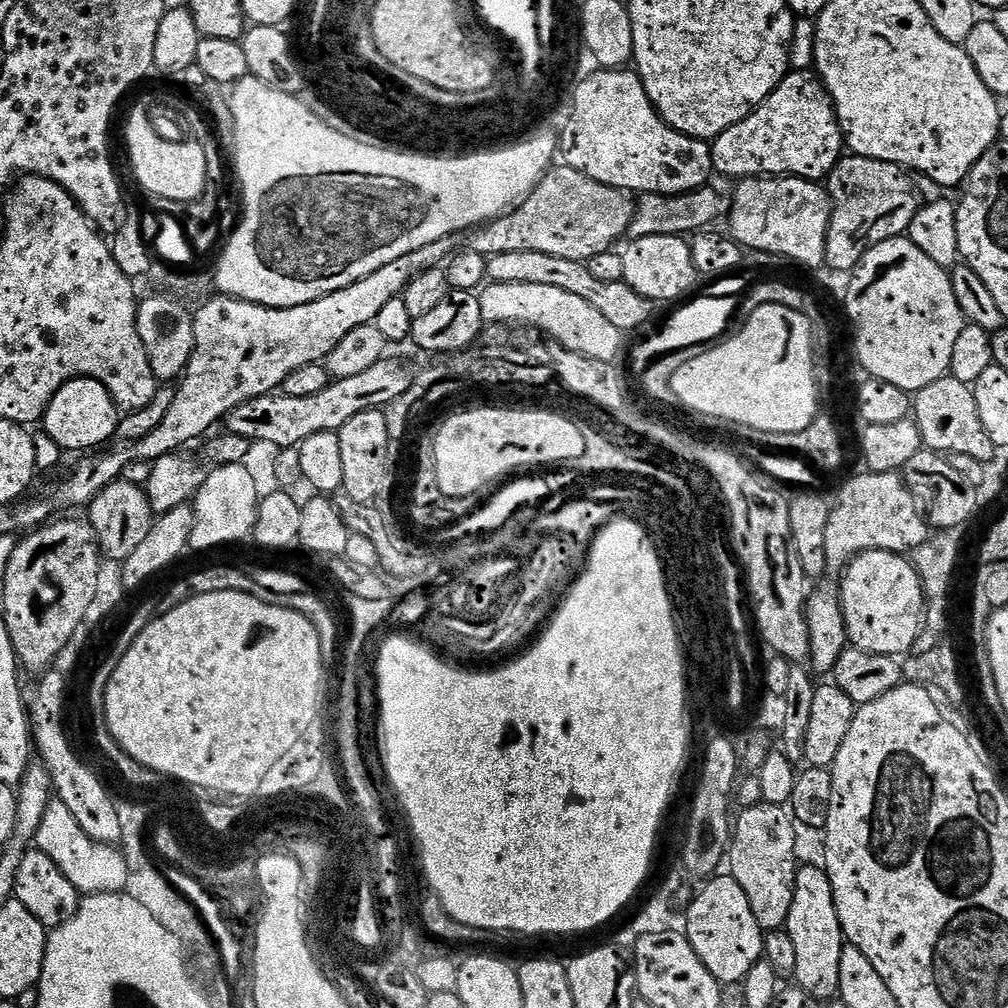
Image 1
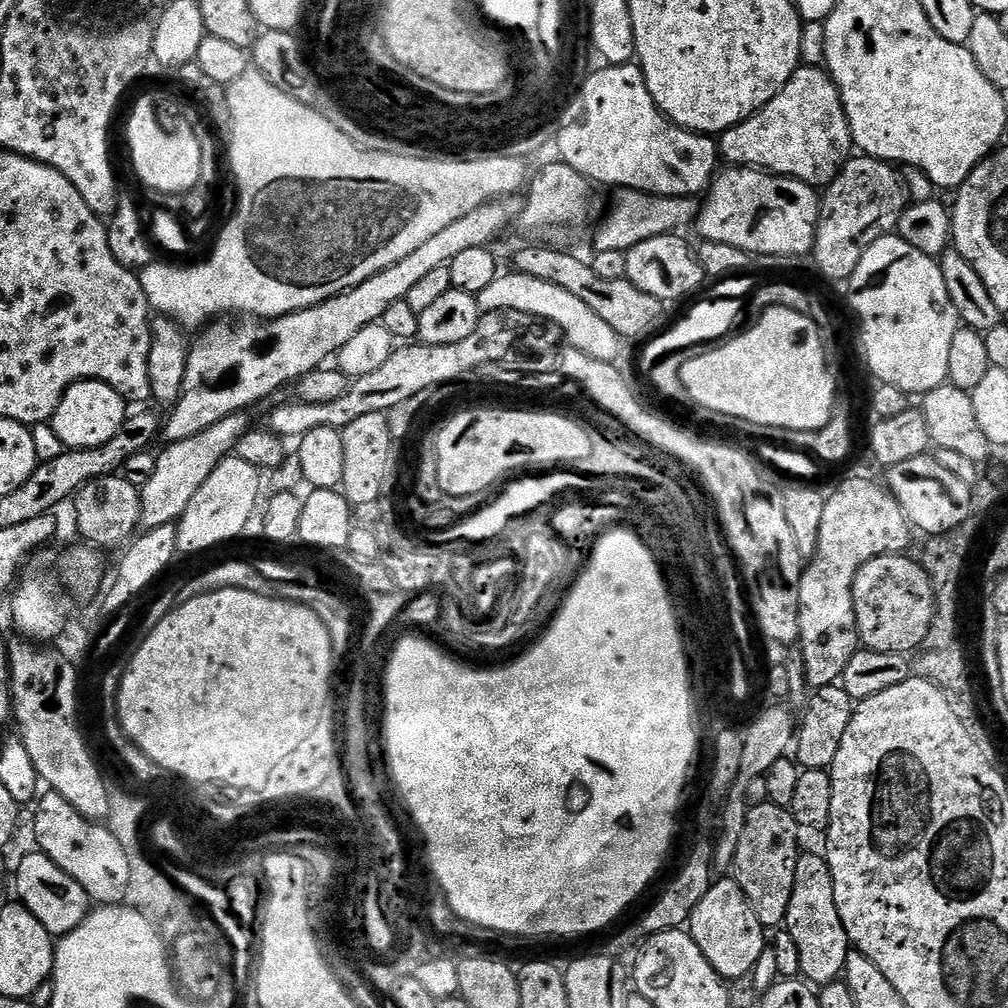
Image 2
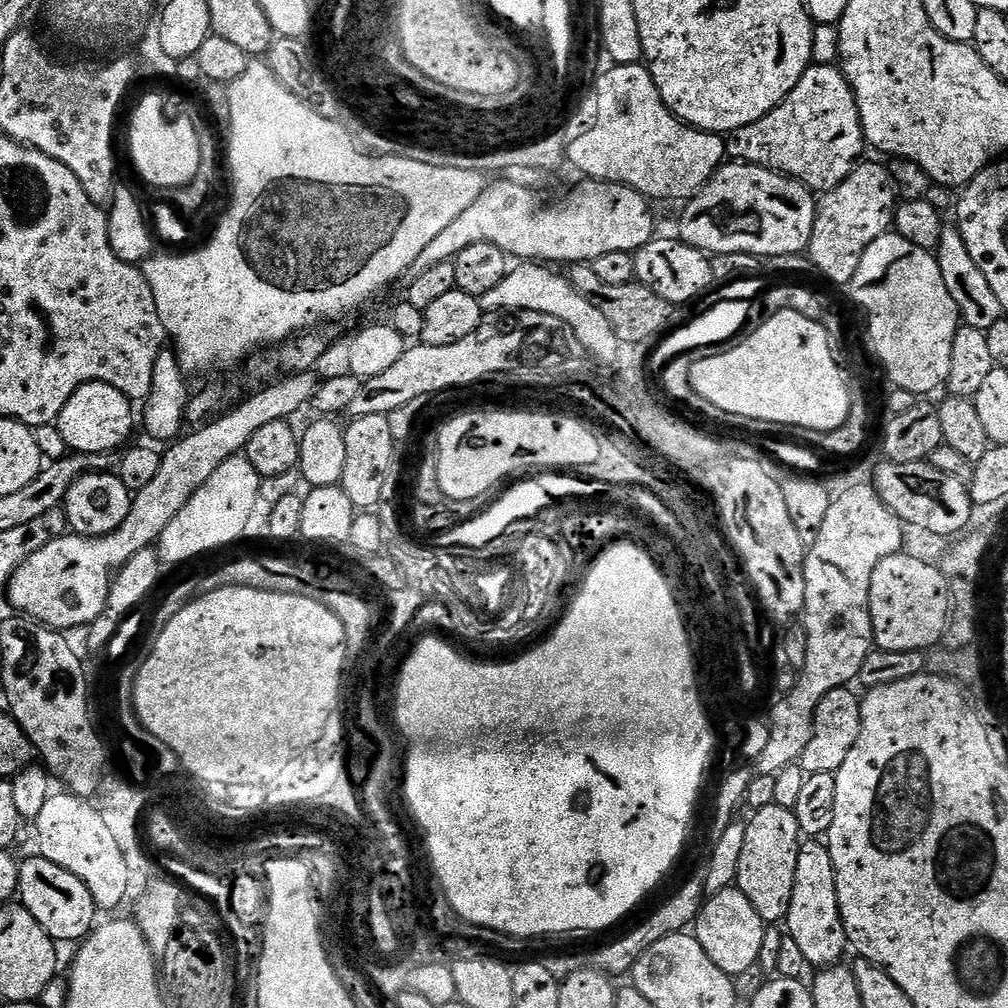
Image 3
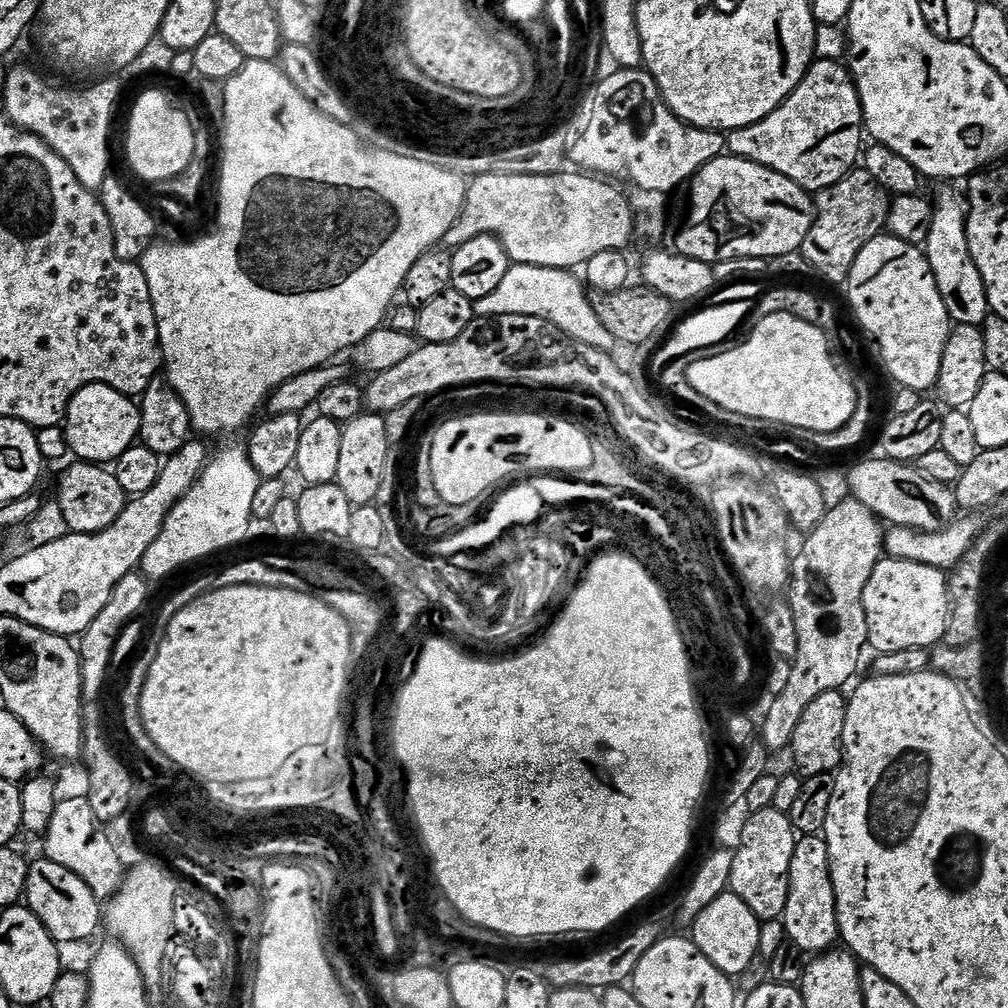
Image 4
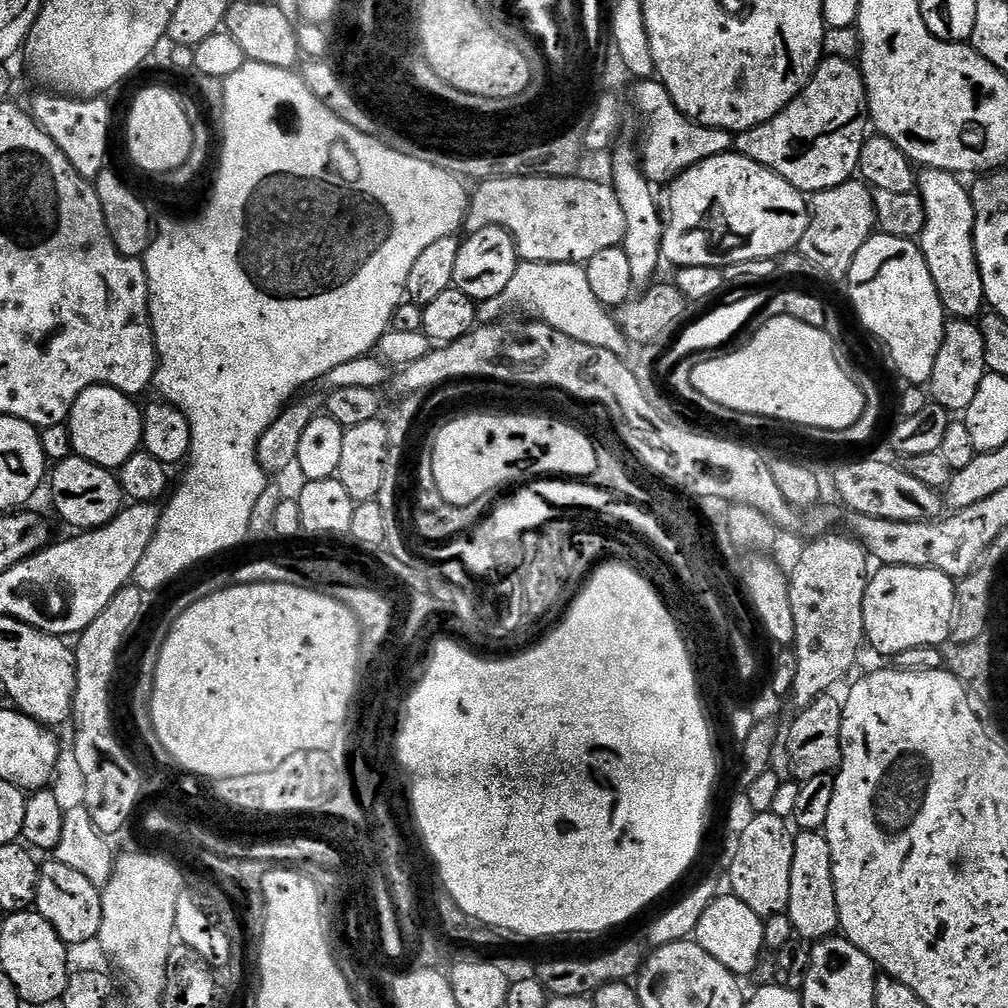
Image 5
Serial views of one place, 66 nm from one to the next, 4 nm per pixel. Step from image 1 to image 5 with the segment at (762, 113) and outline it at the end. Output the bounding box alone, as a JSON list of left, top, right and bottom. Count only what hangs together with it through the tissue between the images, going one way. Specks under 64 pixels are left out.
[734,55,868,193]

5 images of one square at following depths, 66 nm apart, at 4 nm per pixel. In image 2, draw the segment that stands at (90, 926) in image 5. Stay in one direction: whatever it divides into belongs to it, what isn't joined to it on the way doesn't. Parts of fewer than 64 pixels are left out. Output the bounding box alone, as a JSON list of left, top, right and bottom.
[14,850,90,938]

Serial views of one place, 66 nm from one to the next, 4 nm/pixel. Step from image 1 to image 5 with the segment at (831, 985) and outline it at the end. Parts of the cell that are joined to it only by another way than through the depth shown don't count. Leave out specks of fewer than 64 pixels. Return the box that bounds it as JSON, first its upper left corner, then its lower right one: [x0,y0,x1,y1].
[787,831,840,942]

